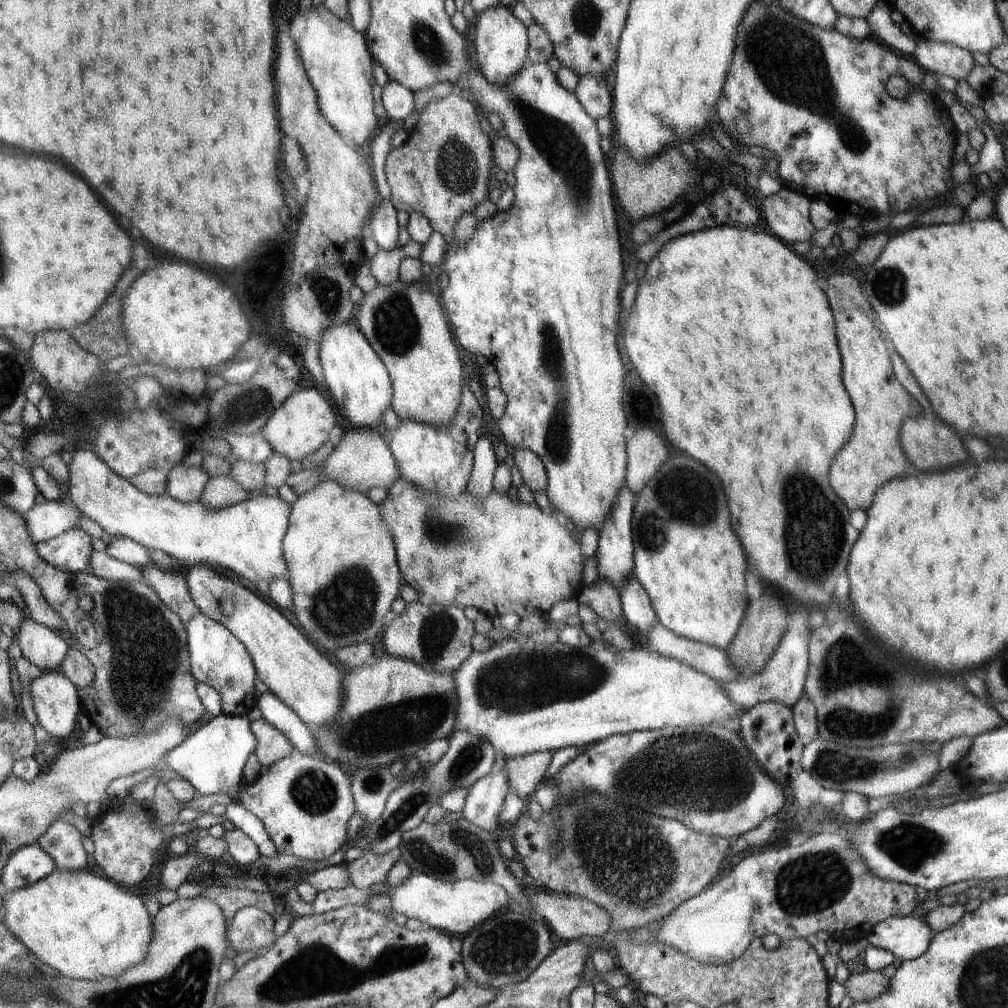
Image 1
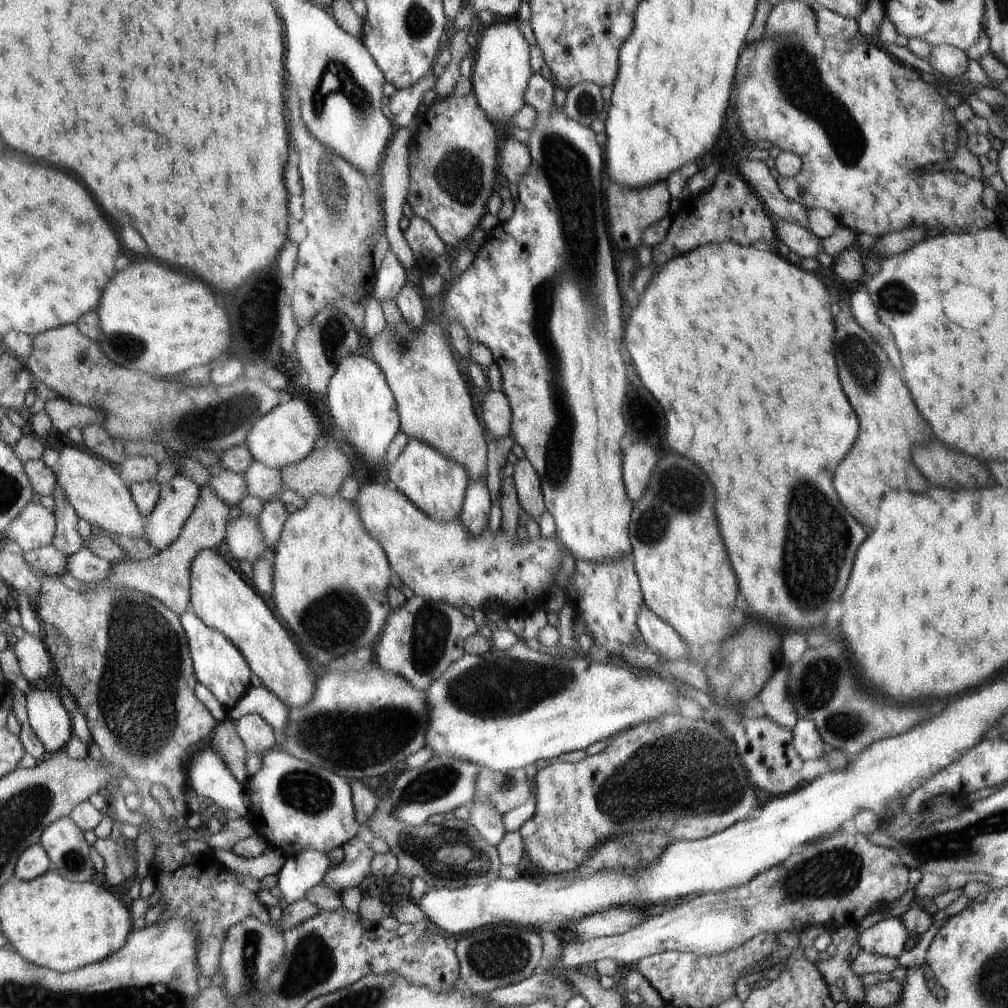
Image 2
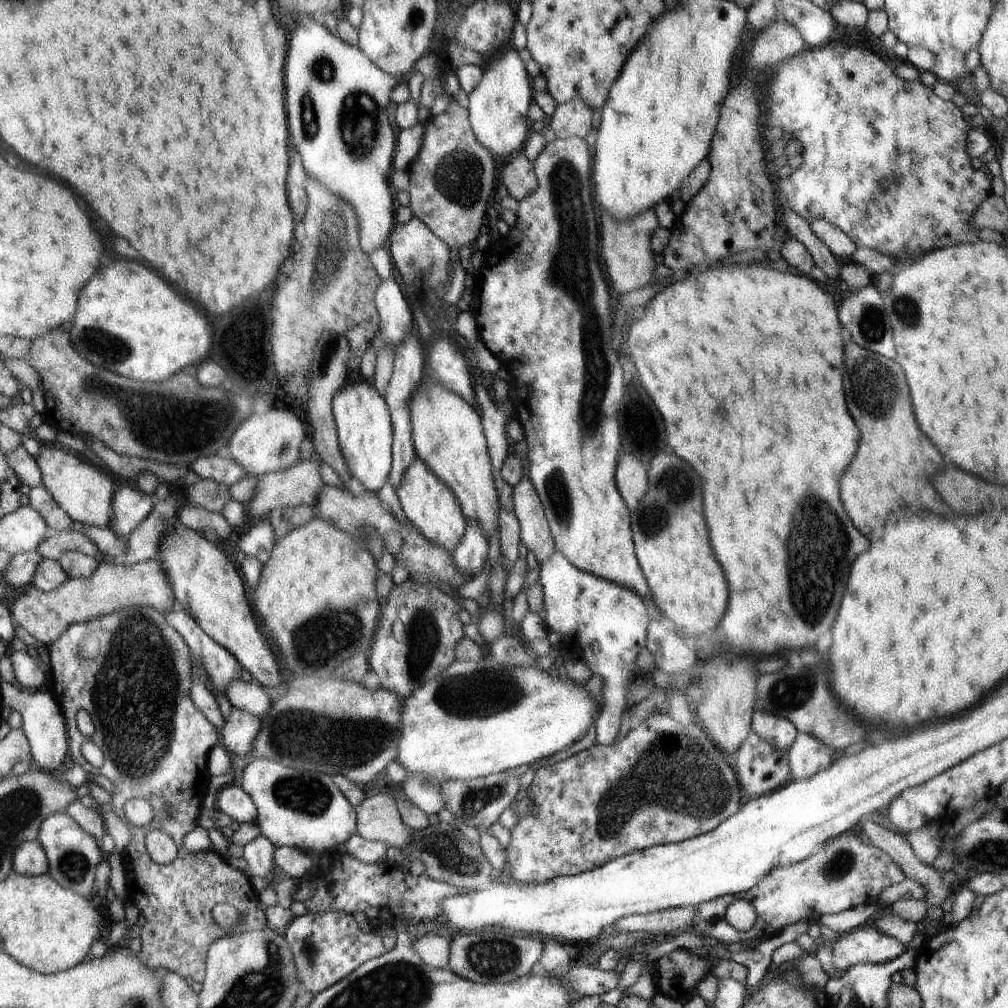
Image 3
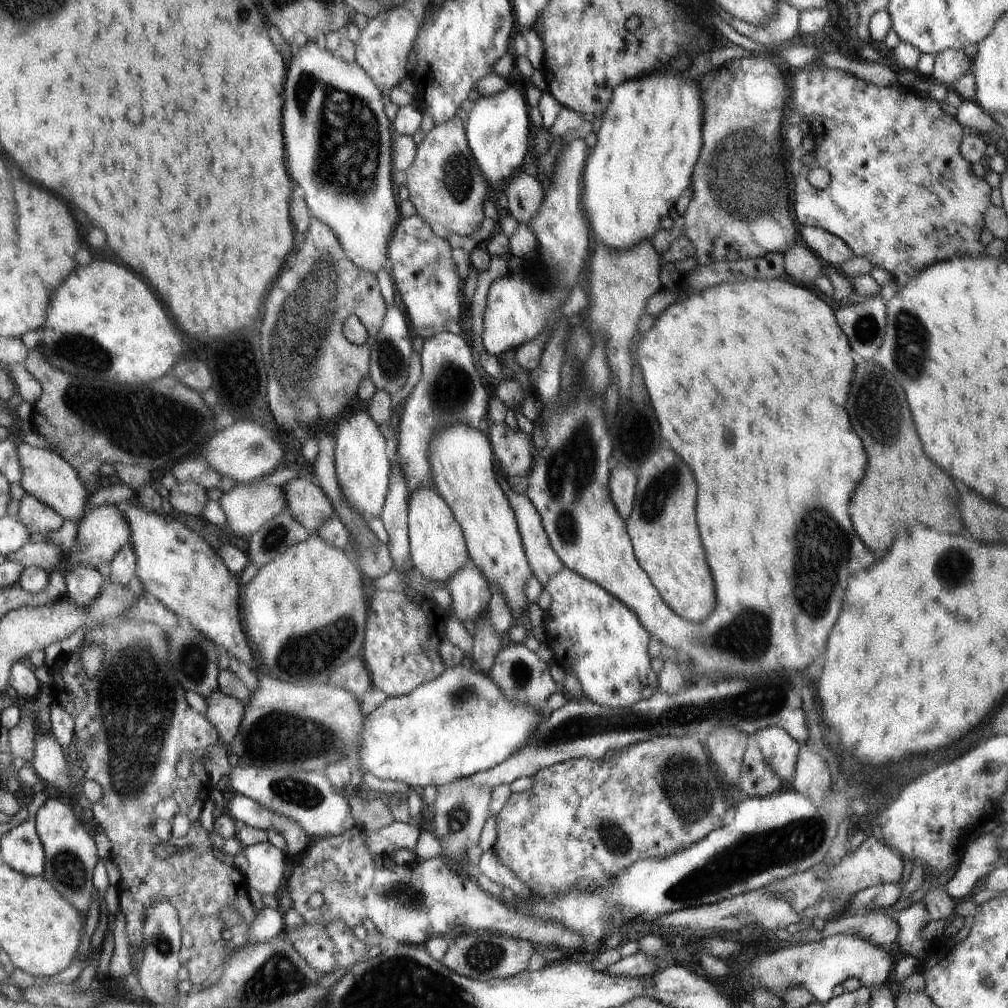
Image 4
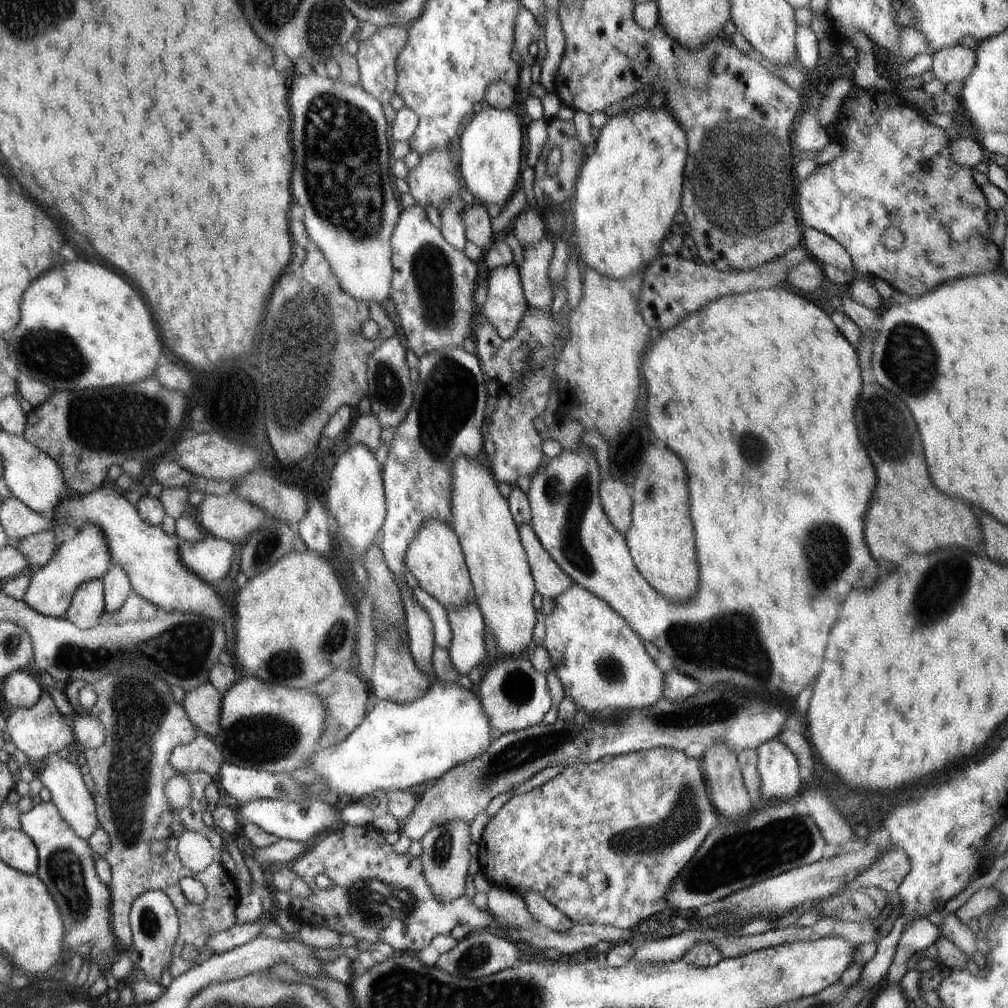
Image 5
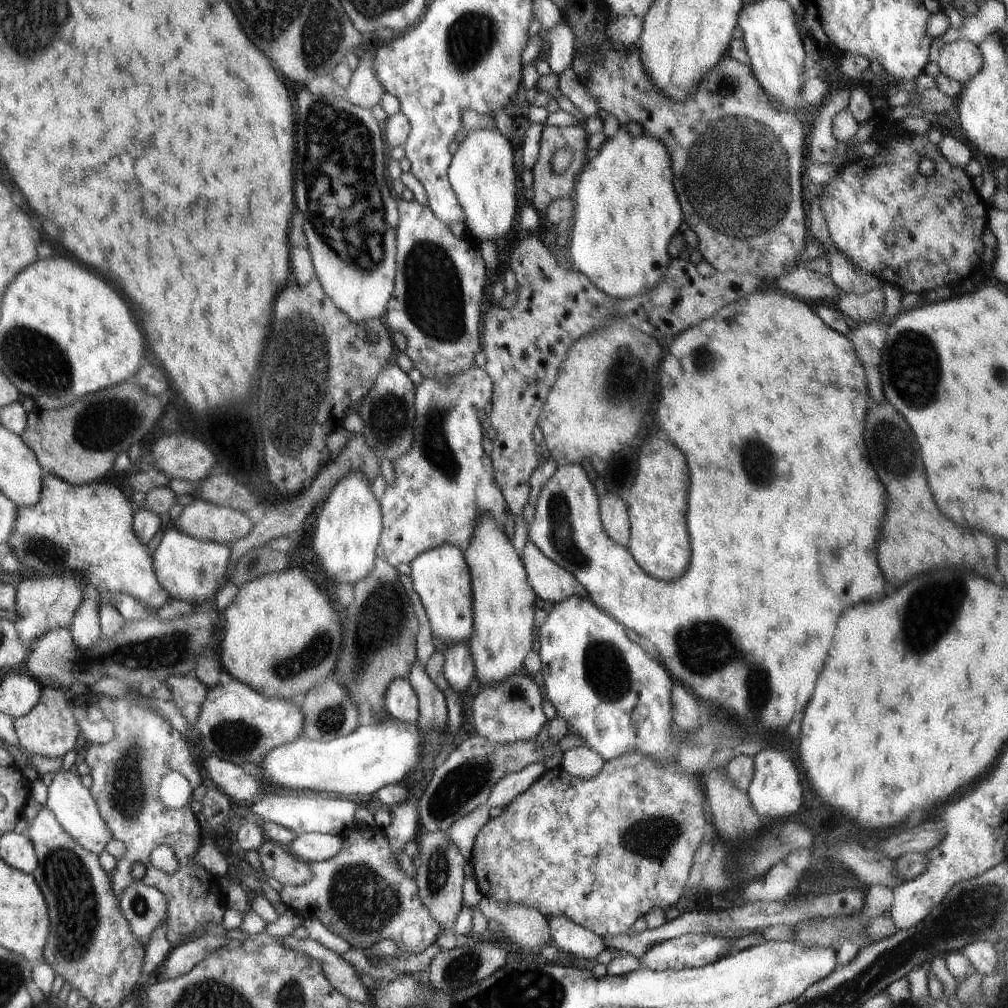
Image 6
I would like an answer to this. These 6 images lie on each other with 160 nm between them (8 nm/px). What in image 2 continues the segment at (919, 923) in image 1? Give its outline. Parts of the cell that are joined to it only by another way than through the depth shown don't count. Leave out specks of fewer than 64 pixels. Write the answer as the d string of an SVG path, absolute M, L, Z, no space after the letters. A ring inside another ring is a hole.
M877 917L862 926L856 951L898 959L904 952L904 944L909 935L898 917Z

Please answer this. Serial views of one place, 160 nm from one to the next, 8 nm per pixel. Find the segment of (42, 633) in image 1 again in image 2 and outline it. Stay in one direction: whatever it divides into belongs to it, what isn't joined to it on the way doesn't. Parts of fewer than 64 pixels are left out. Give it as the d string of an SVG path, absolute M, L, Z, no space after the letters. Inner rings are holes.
M26 633L14 646L21 674L24 674L31 686L41 684L54 667L46 640L45 635L40 638Z

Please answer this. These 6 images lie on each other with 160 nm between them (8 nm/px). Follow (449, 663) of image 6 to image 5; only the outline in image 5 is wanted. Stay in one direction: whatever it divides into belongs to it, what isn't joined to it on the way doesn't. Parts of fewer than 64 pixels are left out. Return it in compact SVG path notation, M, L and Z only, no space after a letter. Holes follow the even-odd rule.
M472 602L446 612L451 628L448 652L452 664L461 675L469 676L487 657L483 641L485 624L480 609L476 602Z

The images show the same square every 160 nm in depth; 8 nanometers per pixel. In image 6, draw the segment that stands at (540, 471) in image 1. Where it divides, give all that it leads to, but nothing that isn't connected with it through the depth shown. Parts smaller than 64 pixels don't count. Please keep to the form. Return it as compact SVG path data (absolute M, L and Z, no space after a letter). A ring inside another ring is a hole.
M532 541L525 542L523 555L523 567L536 596L553 604L576 595L590 600L587 590L574 575L546 558Z

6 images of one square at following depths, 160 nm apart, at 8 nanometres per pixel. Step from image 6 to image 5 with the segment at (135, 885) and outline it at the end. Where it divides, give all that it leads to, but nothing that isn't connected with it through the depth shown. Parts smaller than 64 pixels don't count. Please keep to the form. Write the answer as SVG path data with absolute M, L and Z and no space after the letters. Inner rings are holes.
M147 890L133 900L129 923L131 926L133 943L127 953L136 969L142 970L148 982L159 982L160 976L172 962L173 946L179 935L179 918L172 901L159 890Z

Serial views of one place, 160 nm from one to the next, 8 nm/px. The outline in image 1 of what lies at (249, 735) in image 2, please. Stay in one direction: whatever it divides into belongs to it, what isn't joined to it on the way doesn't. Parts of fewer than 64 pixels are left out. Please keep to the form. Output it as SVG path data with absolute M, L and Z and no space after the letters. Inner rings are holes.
M258 718L249 725L257 742L253 753L262 766L272 766L277 760L288 756L295 749L286 736L266 719Z

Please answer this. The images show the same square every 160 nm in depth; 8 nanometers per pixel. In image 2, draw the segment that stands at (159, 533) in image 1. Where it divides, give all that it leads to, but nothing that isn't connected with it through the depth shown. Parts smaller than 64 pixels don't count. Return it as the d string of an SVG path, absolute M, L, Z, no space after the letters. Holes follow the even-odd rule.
M64 446L59 451L54 472L57 484L76 511L78 518L86 520L91 526L102 528L105 534L111 536L145 538L144 516L134 504L127 487L128 483L122 478L116 466L76 446ZM240 516L226 525L226 544L234 558L247 560L252 564L268 551L257 525L257 519Z

